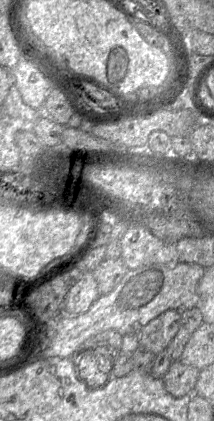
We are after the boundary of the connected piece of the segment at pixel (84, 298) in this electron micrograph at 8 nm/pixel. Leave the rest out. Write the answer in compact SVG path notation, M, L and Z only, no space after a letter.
M84 272L81 279L69 288L64 300L64 313L67 315L84 313L99 296L93 272Z

